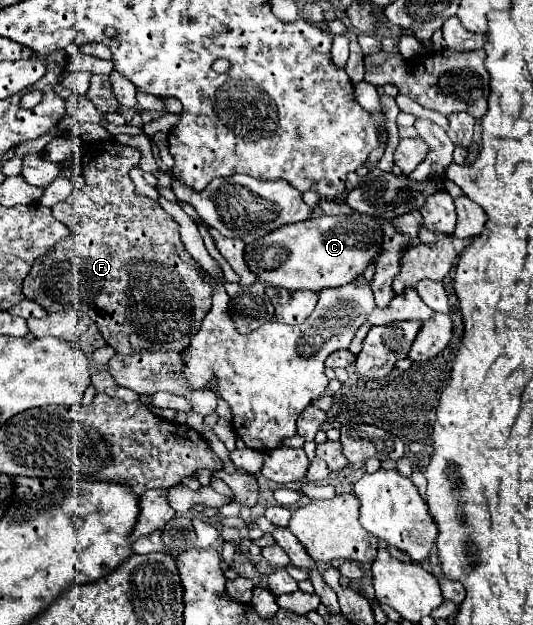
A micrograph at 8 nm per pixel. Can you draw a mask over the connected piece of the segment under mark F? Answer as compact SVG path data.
M101 141L101 143L93 145L93 149L85 155L85 159L83 159L83 169L81 169L87 185L85 185L83 189L79 189L79 191L73 191L65 201L61 201L61 203L57 203L57 205L53 207L53 217L59 219L59 221L63 221L63 223L71 229L71 233L69 233L67 239L61 239L59 243L55 243L55 247L51 247L45 255L41 255L39 259L35 259L29 275L27 275L25 281L23 281L23 293L25 293L27 299L39 303L39 305L41 305L43 309L47 309L49 313L63 311L63 303L89 303L89 313L91 313L93 321L97 323L97 327L99 327L101 335L107 339L107 343L115 347L115 351L123 351L123 347L125 347L125 351L129 349L129 355L131 355L131 353L141 353L143 349L145 349L145 351L181 351L183 347L189 345L189 341L191 341L191 337L195 335L195 331L199 331L203 317L205 317L207 311L211 309L211 291L213 291L213 289L211 289L211 285L207 285L207 283L203 281L203 277L197 273L197 267L199 267L199 265L197 265L195 259L191 259L191 255L187 253L187 249L185 249L185 245L183 245L183 241L181 241L181 237L179 237L179 229L177 229L177 223L173 221L173 217L167 215L153 199L143 197L143 195L137 195L135 185L133 185L133 181L131 181L131 177L129 177L129 169L131 169L133 165L137 165L139 159L141 159L141 153L139 153L137 149L127 147L127 145L121 145L121 143L115 143L115 141Z

